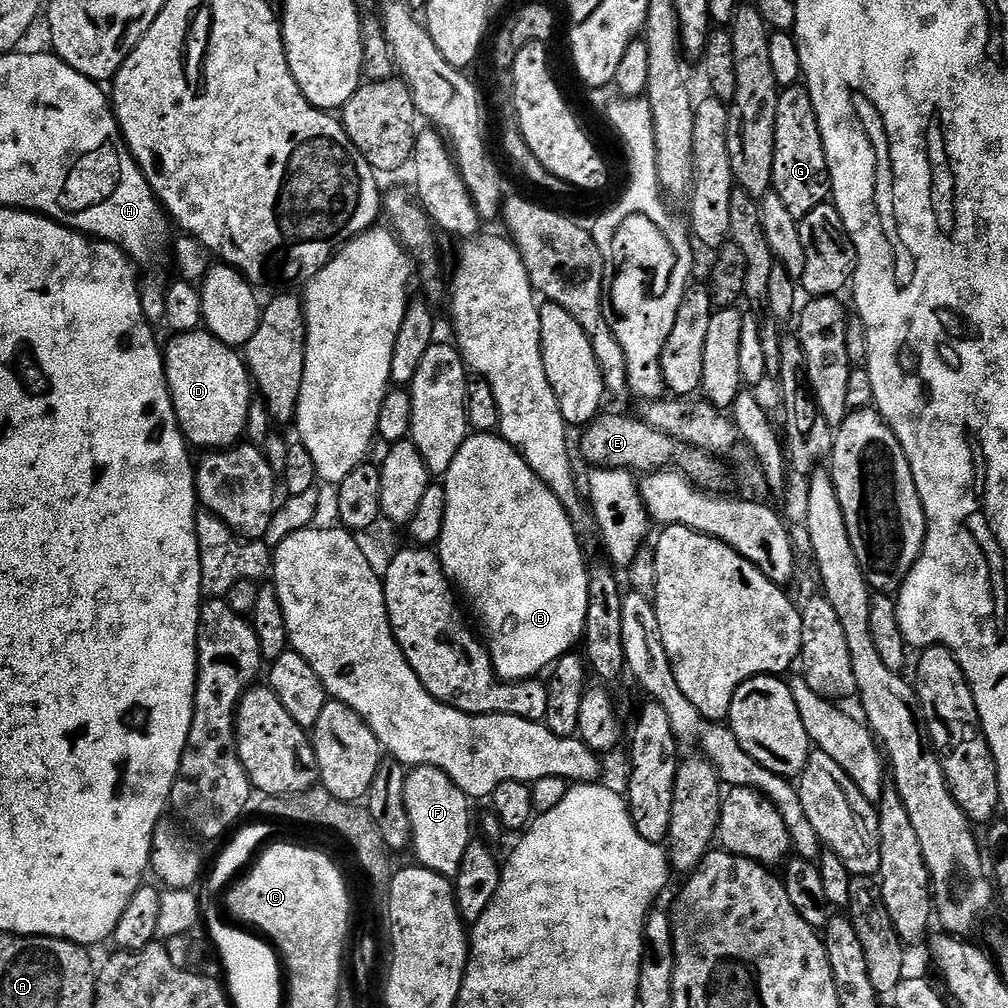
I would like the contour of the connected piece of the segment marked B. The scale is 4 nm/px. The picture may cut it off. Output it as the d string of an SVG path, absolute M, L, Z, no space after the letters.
M469 435L463 446L458 450L454 462L450 462L450 470L442 478L442 483L446 494L446 518L438 541L438 555L440 564L444 567L444 574L458 589L459 595L461 597L464 595L472 603L472 608L476 611L476 616L480 619L481 626L488 631L486 647L488 655L492 658L492 668L497 677L505 682L528 682L531 676L538 675L543 668L545 670L551 669L557 660L569 655L575 649L572 647L575 644L577 647L584 635L586 610L588 609L588 573L590 564L589 561L584 561L584 552L580 549L581 537L576 531L575 524L566 514L560 499L536 477L534 470L530 470L528 463L499 435Z

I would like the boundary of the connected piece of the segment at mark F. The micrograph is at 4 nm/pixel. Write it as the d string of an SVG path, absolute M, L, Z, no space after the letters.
M412 768L405 778L405 810L412 827L411 851L416 851L415 863L437 872L439 876L455 878L462 858L473 839L472 820L468 817L470 801L452 779L437 768Z

